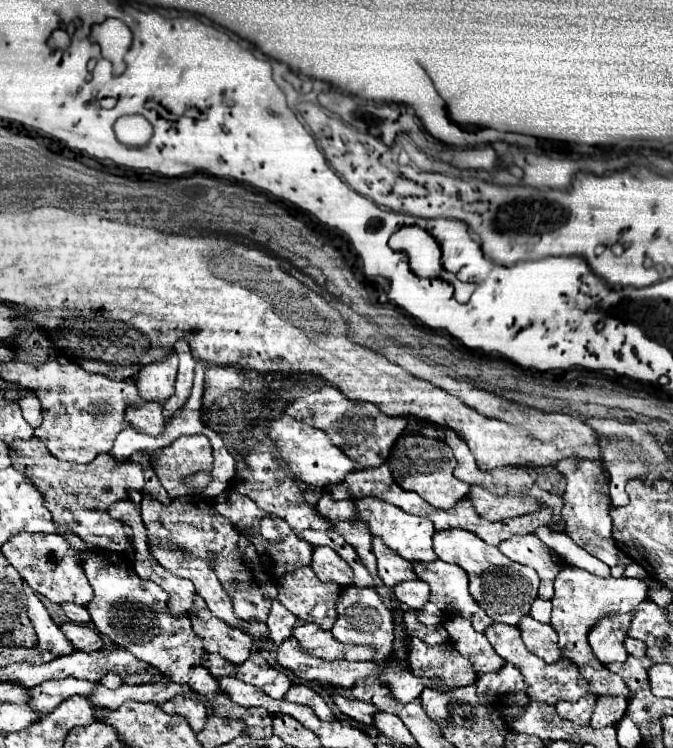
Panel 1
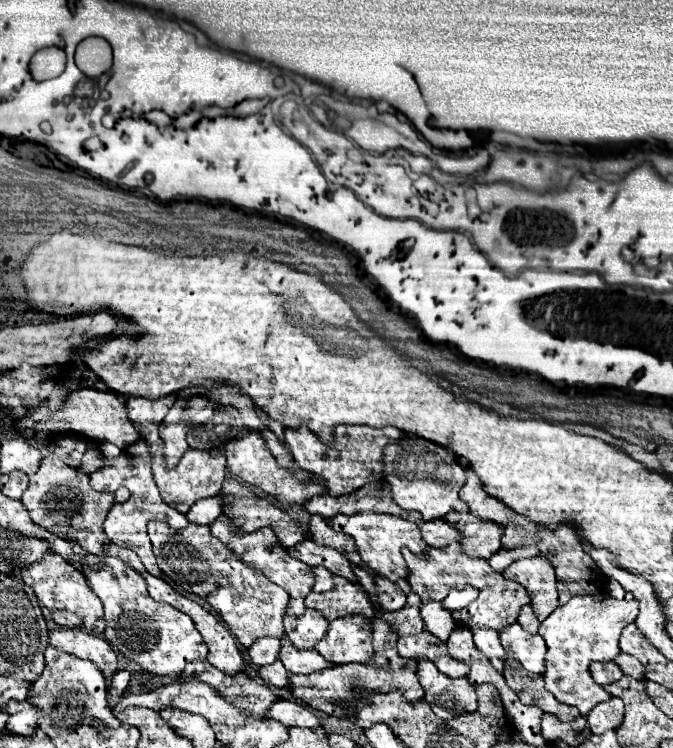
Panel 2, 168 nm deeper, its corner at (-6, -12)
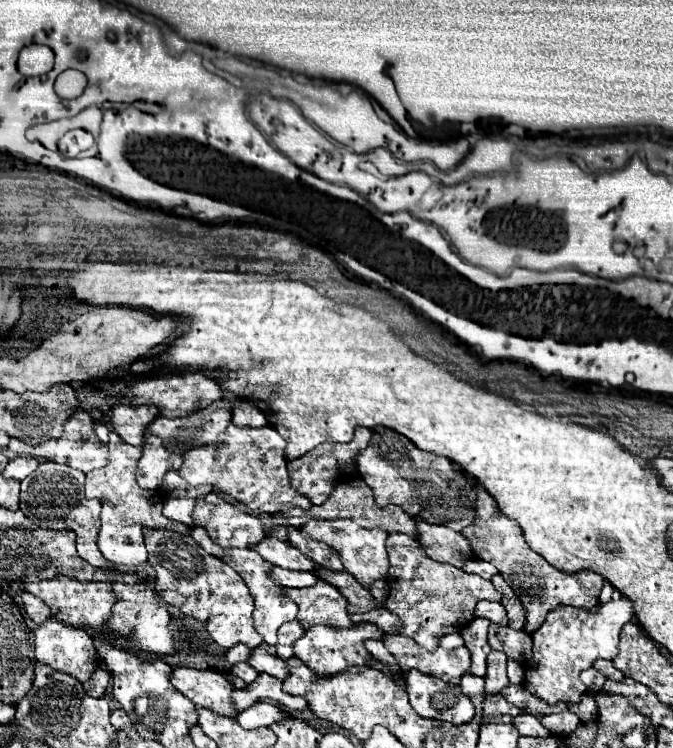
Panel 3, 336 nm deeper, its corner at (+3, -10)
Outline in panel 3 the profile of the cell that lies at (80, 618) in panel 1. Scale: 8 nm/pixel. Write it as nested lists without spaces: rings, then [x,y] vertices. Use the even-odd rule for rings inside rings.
[[[23,592],[23,594],[21,594],[21,598],[23,598],[25,612],[29,614],[29,618],[31,618],[33,622],[43,624],[47,618],[51,618],[51,610],[49,610],[49,606],[47,606],[43,600],[39,600],[39,598],[31,596],[29,592]]]

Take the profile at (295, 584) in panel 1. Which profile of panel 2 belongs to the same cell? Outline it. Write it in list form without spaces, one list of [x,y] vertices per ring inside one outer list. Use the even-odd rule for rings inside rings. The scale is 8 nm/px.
[[[308,608],[300,618],[286,614],[284,628],[286,638],[296,650],[310,650],[322,640],[324,632],[328,630],[328,622],[324,620],[324,616],[320,616],[320,612]]]

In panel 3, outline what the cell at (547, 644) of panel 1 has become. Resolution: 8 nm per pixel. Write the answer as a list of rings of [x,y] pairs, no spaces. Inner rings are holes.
[[[489,626],[489,646],[513,658],[519,664],[531,660],[531,636],[525,630],[511,630],[509,626]]]

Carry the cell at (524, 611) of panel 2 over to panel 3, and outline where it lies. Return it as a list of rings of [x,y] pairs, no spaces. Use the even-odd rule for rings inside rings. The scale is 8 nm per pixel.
[[[477,602],[477,608],[475,608],[475,616],[483,616],[499,626],[507,626],[509,624],[509,618],[507,618],[507,610],[503,608],[501,602]]]

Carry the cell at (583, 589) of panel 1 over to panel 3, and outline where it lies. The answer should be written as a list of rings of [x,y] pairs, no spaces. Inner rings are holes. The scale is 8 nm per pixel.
[[[629,598],[609,600],[597,604],[591,610],[575,606],[557,606],[547,614],[547,620],[531,634],[533,636],[533,658],[525,666],[525,686],[545,700],[547,704],[569,702],[577,704],[587,692],[579,674],[591,668],[597,659],[613,660],[617,654],[621,628],[633,620],[633,604]]]

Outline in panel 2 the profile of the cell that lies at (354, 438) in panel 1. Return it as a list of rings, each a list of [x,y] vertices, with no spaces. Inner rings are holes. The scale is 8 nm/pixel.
[[[338,426],[336,436],[334,436],[334,446],[326,446],[318,438],[314,438],[314,434],[310,434],[308,428],[300,428],[300,430],[288,428],[284,434],[288,446],[292,448],[292,456],[296,464],[302,470],[308,470],[324,478],[328,494],[334,498],[344,496],[348,492],[356,492],[366,482],[380,480],[382,478],[382,464],[380,464],[382,450],[388,442],[400,440],[400,436],[402,432],[392,426],[380,428],[380,430],[370,428],[370,426]]]

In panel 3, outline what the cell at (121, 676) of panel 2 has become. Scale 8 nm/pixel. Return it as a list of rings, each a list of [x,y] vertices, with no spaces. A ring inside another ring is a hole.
[[[97,668],[95,674],[83,684],[85,692],[93,698],[101,698],[107,692],[107,686],[109,686],[109,672],[101,670],[101,668]]]

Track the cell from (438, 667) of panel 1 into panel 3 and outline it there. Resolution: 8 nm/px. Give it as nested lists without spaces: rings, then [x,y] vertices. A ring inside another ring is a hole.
[[[411,670],[405,678],[405,686],[409,702],[421,718],[465,724],[475,716],[471,700],[459,690],[457,684],[447,684],[439,678],[423,676],[419,670]]]

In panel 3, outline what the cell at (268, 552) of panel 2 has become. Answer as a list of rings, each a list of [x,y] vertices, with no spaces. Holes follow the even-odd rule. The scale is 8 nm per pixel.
[[[193,526],[191,528],[191,536],[195,538],[195,542],[199,546],[203,546],[209,554],[213,556],[219,556],[225,564],[229,564],[247,584],[247,588],[251,590],[251,596],[255,598],[255,612],[253,612],[253,620],[255,620],[255,628],[259,634],[263,634],[263,640],[267,644],[275,644],[277,642],[277,630],[281,624],[289,622],[289,620],[295,620],[297,616],[297,606],[295,602],[291,602],[291,598],[287,598],[283,594],[285,588],[281,588],[279,584],[275,584],[275,580],[271,580],[269,572],[271,572],[271,562],[267,562],[265,558],[261,558],[261,554],[253,548],[221,548],[221,546],[215,546],[215,542],[211,542],[211,538],[207,538],[207,532],[199,526]]]

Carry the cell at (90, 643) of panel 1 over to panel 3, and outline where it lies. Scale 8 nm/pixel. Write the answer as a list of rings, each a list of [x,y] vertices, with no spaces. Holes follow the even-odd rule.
[[[49,618],[35,630],[35,658],[37,662],[49,664],[55,670],[63,670],[75,676],[79,682],[87,682],[87,678],[91,678],[91,674],[97,668],[97,650],[93,646],[93,638],[89,636],[89,632],[57,622],[55,618]]]

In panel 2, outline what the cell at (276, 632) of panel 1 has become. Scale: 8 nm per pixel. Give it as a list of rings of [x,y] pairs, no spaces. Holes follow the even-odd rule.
[[[258,638],[248,648],[248,658],[256,666],[266,666],[276,660],[276,652],[280,650],[280,640],[276,638]]]

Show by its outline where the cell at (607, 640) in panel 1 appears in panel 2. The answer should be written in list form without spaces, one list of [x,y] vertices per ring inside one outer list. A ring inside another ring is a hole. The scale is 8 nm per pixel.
[[[596,662],[596,664],[590,664],[590,674],[592,674],[594,682],[600,684],[600,686],[612,684],[612,682],[622,678],[620,668],[616,668],[614,662]]]

